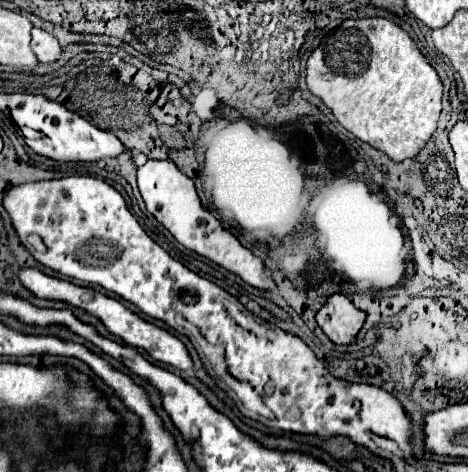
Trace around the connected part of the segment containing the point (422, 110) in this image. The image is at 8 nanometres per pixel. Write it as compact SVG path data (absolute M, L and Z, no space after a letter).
M358 18L342 22L342 26L330 32L310 54L306 68L308 90L330 108L334 118L356 138L384 152L394 162L416 158L432 138L442 110L442 82L436 70L420 54L414 40L394 22L386 18Z

